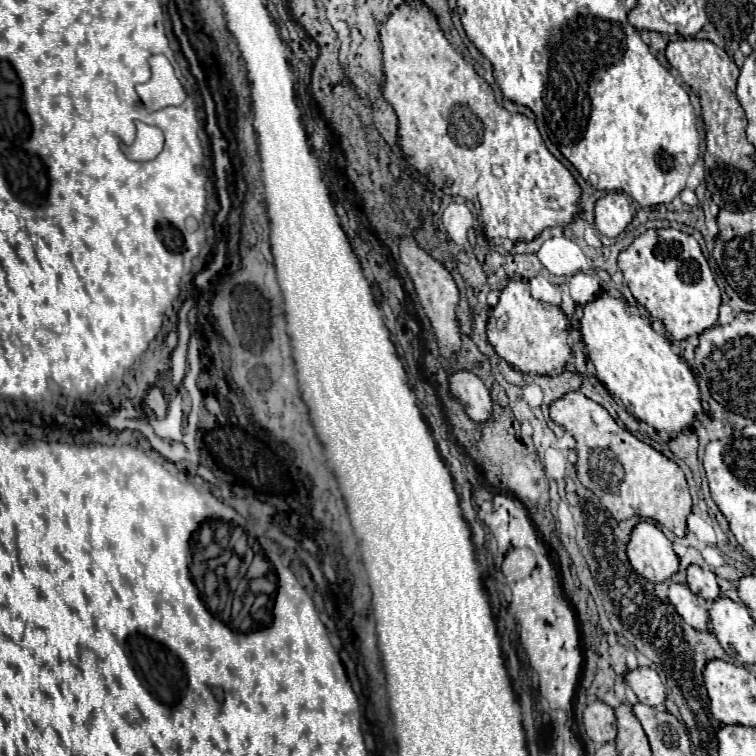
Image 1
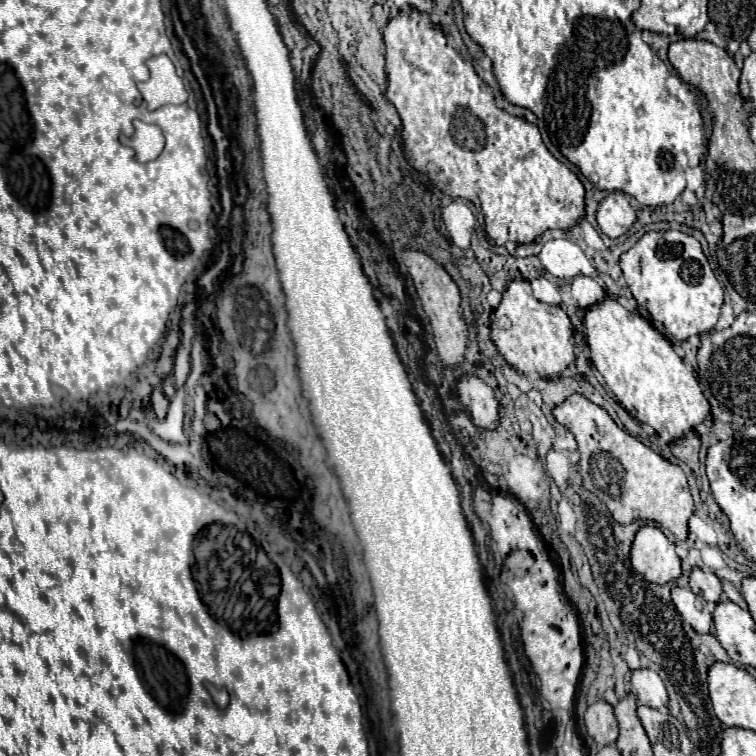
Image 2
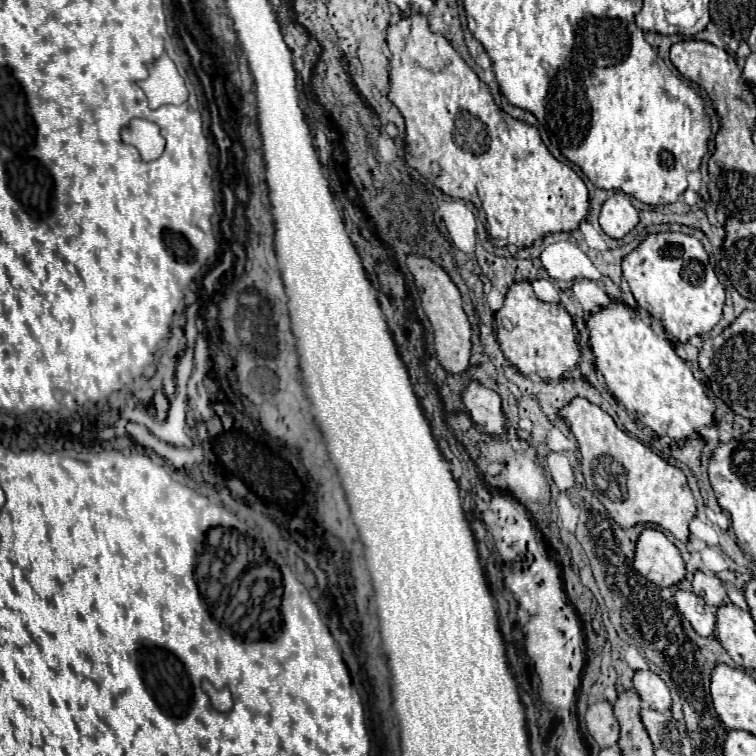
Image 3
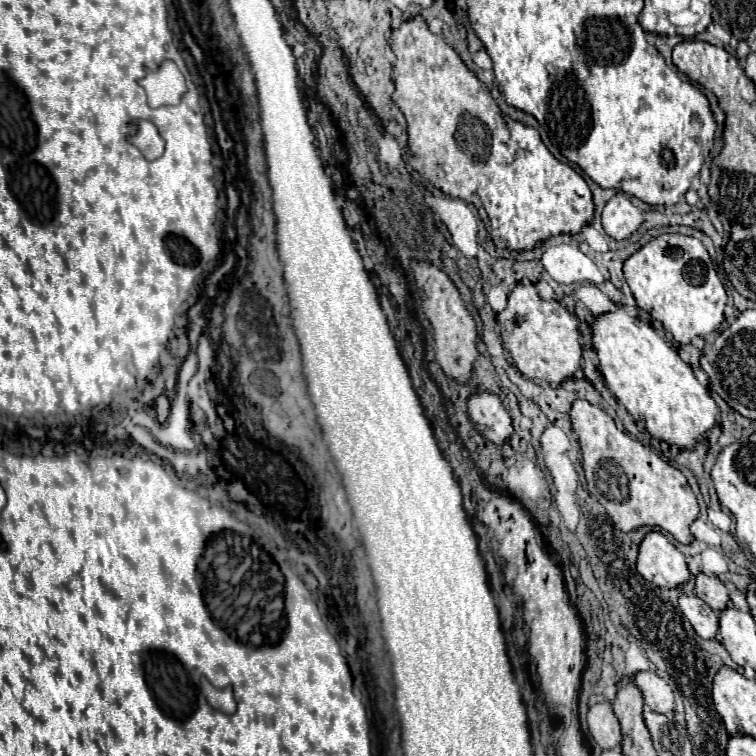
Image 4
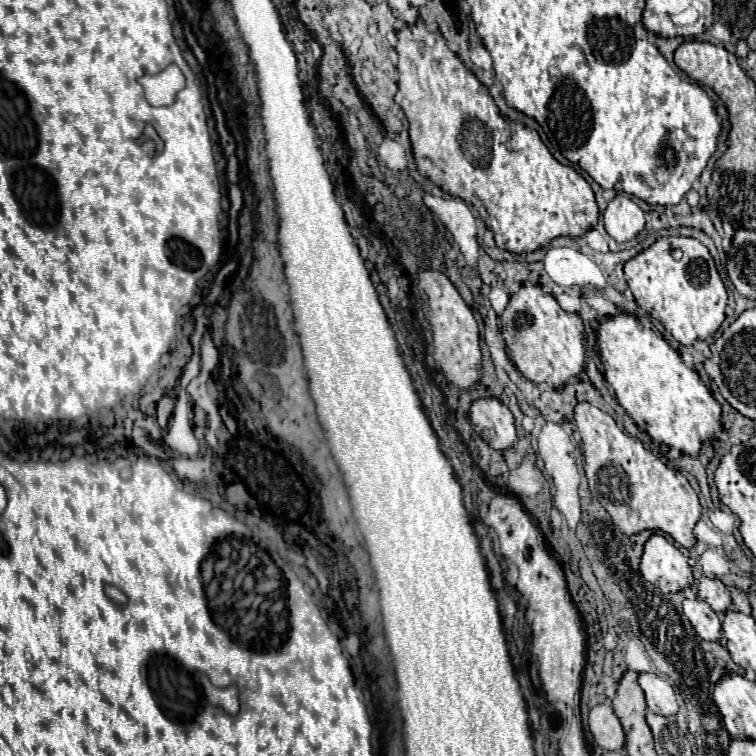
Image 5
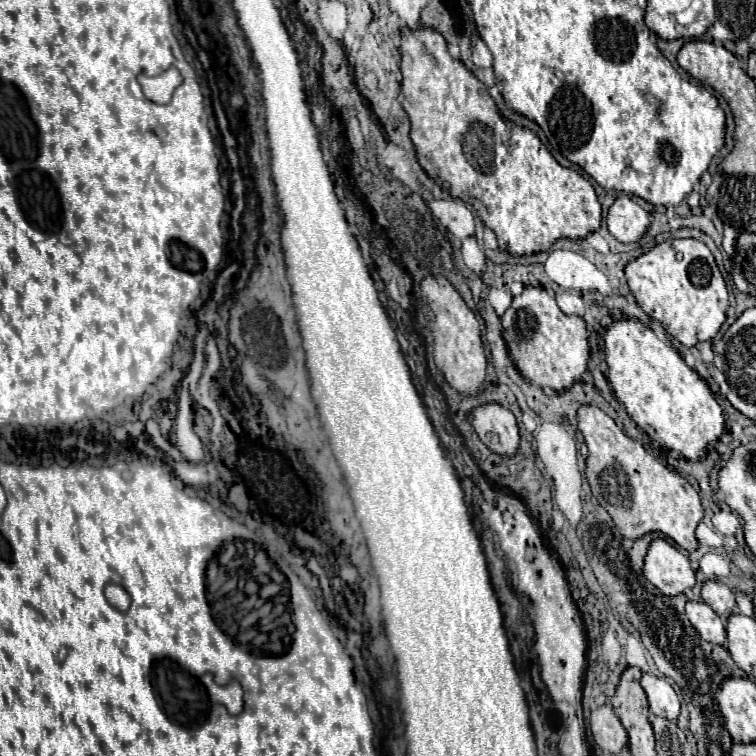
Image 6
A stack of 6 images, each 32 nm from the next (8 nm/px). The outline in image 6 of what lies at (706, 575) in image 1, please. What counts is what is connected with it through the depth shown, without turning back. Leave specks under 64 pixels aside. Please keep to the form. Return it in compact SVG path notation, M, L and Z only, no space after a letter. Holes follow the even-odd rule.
M704 580L702 582L702 590L700 590L700 596L702 600L712 606L712 610L722 616L722 618L728 618L732 614L732 610L736 608L736 600L734 600L734 592L722 584L722 582L716 582L716 580Z

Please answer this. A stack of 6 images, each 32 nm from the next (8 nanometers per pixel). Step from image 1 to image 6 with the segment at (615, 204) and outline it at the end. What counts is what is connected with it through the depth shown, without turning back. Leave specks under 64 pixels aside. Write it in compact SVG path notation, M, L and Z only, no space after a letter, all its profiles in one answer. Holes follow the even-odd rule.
M620 194L612 206L608 208L606 214L606 226L608 232L618 240L618 242L636 242L644 232L648 230L648 212L640 208L630 196Z

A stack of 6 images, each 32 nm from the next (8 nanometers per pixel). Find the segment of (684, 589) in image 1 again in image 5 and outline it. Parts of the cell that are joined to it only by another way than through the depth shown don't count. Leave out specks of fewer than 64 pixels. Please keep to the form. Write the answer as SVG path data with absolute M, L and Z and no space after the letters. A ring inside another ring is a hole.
M684 598L682 610L702 640L714 640L714 642L720 640L720 624L722 622L716 616L716 612L708 604L704 604L704 600Z

